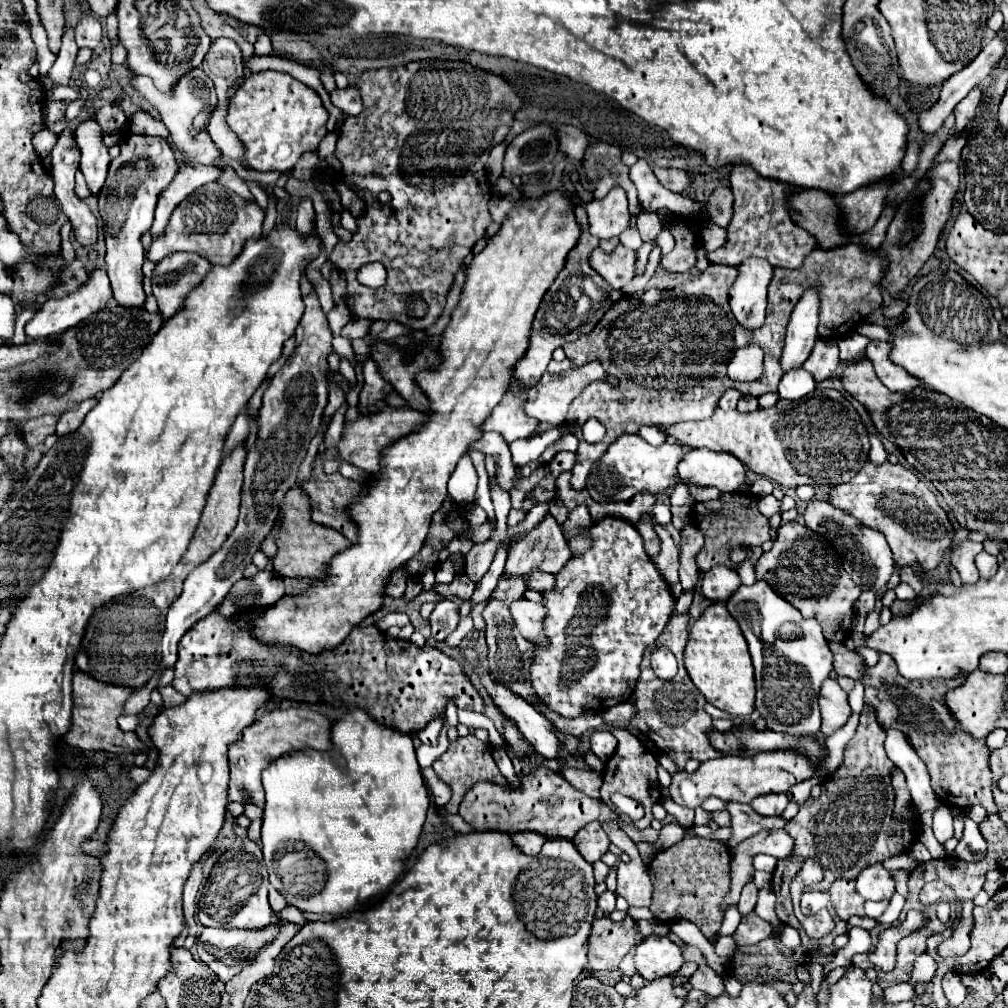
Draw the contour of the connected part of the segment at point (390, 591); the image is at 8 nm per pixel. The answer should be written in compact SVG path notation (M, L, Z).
M395 570L389 584L387 584L387 588L385 588L385 594L391 596L391 598L401 598L405 588L407 588L405 582L407 582L407 574L403 570Z

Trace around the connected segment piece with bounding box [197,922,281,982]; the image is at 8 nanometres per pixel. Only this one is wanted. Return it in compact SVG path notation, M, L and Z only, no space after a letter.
M281 922L263 928L261 932L239 932L223 928L203 928L197 942L199 960L205 962L223 982L229 982L241 968L247 964L247 956L257 952L271 936Z

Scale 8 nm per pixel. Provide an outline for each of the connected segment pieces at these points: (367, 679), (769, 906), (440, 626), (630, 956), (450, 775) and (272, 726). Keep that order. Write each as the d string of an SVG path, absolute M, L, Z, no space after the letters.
M259 610L251 614L243 614L237 620L227 620L219 612L211 612L203 620L199 620L179 642L179 660L173 666L175 678L173 688L183 696L189 696L197 690L213 690L221 686L251 686L251 684L265 684L273 696L281 696L293 702L305 704L325 704L329 708L363 708L371 714L377 722L391 726L399 732L413 734L427 726L427 722L435 714L445 712L445 704L449 698L457 704L457 708L483 712L483 698L477 694L469 678L461 672L461 664L441 650L425 644L425 648L415 646L413 642L405 642L399 638L391 638L377 630L377 626L359 626L355 628L347 640L335 648L335 652L323 652L319 656L307 656L305 652L295 652L281 646L267 646L255 640L249 632L249 622L255 618Z
M761 888L761 890L759 890L755 914L757 914L759 918L771 922L771 926L773 926L773 938L777 940L779 952L785 954L785 956L791 956L791 954L793 954L793 948L787 948L787 946L783 946L783 942L781 942L781 928L783 928L783 924L781 924L781 920L779 920L777 914L775 914L775 894L773 894L771 888Z
M453 600L437 602L431 614L431 632L435 640L445 640L449 632L453 632L459 624L459 606Z
M633 946L631 950L623 957L620 962L620 970L622 971L626 979L631 978L636 973L636 968L634 964L634 956L635 956L635 947Z
M467 734L467 736L459 736L455 742L449 744L449 750L445 754L441 754L435 762L433 762L433 770L435 774L451 788L453 796L447 806L445 806L445 812L455 812L455 808L459 806L459 800L461 800L461 794L467 792L467 788L479 780L491 780L495 784L507 784L507 780L503 778L503 774L499 772L495 760L493 760L493 754L489 750L489 744L477 740L473 734Z
M289 708L289 710L273 710L263 714L251 726L243 730L241 740L229 746L229 768L231 768L231 782L229 782L229 800L241 804L265 804L263 786L261 786L261 772L279 756L295 750L327 750L331 748L329 740L331 720L323 714L313 712L311 708Z

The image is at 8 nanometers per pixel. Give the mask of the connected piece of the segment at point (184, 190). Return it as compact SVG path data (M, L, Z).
M181 162L175 180L165 190L161 190L161 194L159 194L157 208L155 208L155 222L151 226L153 238L159 236L159 232L165 230L171 212L175 210L175 206L181 200L187 198L187 194L191 194L195 188L199 188L207 182L215 182L219 176L221 176L219 166L203 166L203 164Z

